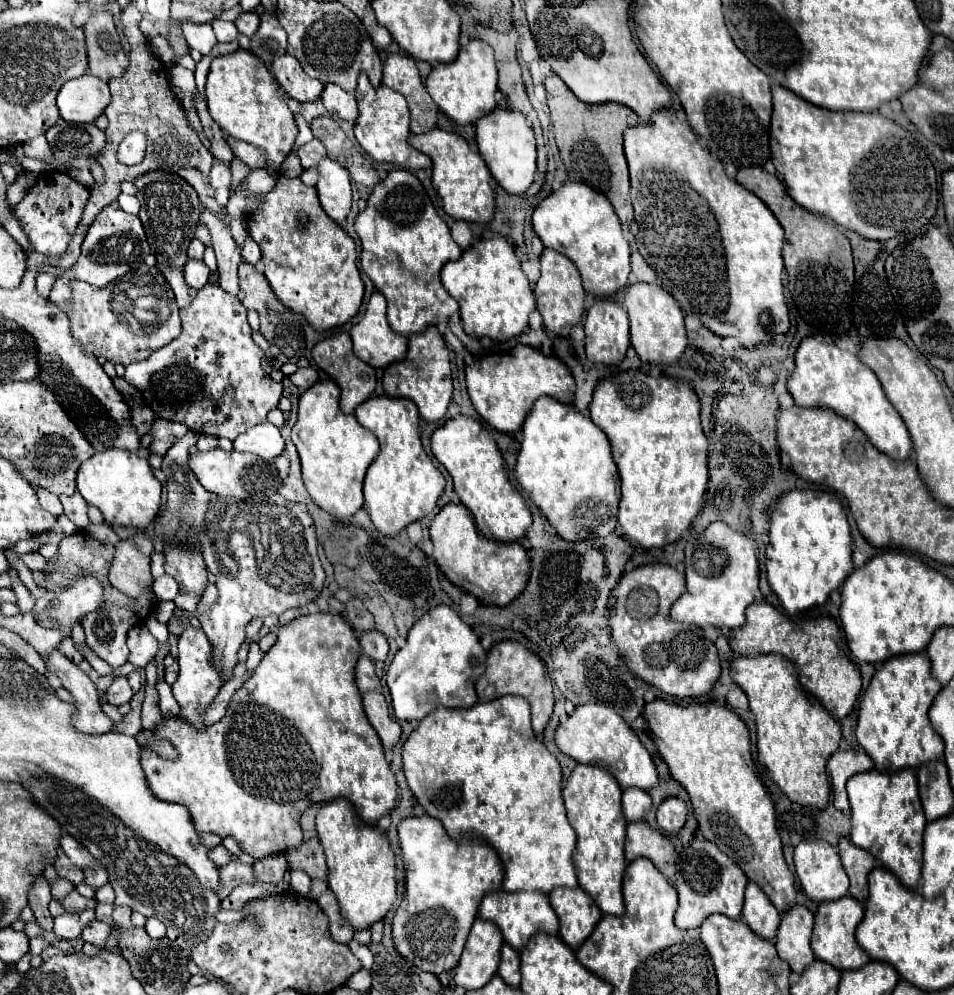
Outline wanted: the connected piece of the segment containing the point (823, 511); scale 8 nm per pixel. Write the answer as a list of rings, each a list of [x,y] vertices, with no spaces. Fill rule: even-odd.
[[[791,490],[785,492],[771,512],[771,532],[769,532],[769,546],[767,546],[767,580],[773,592],[779,596],[783,608],[787,612],[801,612],[809,606],[823,604],[829,594],[839,588],[847,574],[851,574],[851,530],[847,522],[847,514],[843,510],[841,500],[833,492],[821,490]]]

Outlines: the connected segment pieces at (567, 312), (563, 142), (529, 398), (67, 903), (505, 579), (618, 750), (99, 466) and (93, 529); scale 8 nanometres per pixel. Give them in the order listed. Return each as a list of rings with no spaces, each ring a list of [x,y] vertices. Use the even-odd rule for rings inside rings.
[[[545,248],[541,254],[541,276],[535,284],[537,310],[543,316],[543,324],[549,332],[557,336],[569,336],[569,330],[579,324],[585,312],[585,290],[581,286],[581,276],[577,266],[563,254]]]
[[[551,72],[545,80],[547,104],[551,110],[551,122],[555,128],[555,142],[561,152],[561,160],[567,166],[569,180],[585,182],[605,194],[613,204],[619,220],[629,226],[633,222],[633,206],[629,198],[629,170],[623,154],[623,130],[627,126],[637,126],[639,116],[617,102],[605,104],[585,104],[569,90],[569,86]]]
[[[517,344],[505,354],[491,354],[467,366],[467,392],[481,418],[499,432],[517,432],[523,426],[533,402],[539,396],[553,396],[561,402],[573,402],[575,380],[569,368],[555,356],[545,356],[541,350]]]
[[[73,890],[63,902],[61,902],[69,912],[83,912],[87,908],[95,908],[97,906],[97,900],[95,898],[85,898],[81,896],[77,890]]]
[[[449,502],[431,520],[433,558],[443,574],[483,604],[507,606],[523,592],[529,578],[529,558],[519,542],[499,542],[485,538],[473,520],[473,514],[461,502]]]
[[[587,702],[581,704],[573,710],[573,714],[567,718],[567,722],[559,724],[555,732],[555,742],[559,750],[573,760],[581,764],[599,764],[607,770],[613,772],[621,788],[641,788],[641,790],[651,790],[657,784],[657,768],[647,752],[647,748],[639,742],[637,734],[627,726],[619,714],[599,702]]]
[[[119,448],[93,454],[83,462],[77,472],[77,490],[87,504],[97,506],[103,512],[105,522],[111,526],[135,526],[145,530],[155,520],[161,506],[161,482],[151,474],[149,462]]]
[[[89,524],[89,528],[87,528],[87,534],[91,534],[95,540],[99,540],[99,542],[103,542],[103,544],[117,544],[119,542],[119,536],[111,530],[111,526],[109,524]]]

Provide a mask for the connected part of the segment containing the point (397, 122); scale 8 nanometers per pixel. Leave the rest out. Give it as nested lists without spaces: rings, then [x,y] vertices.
[[[359,74],[359,86],[357,86],[357,104],[359,104],[359,116],[355,120],[355,138],[359,140],[361,148],[377,162],[391,162],[407,170],[427,168],[431,166],[429,156],[415,150],[407,138],[409,138],[409,108],[403,98],[403,94],[379,86],[373,88],[369,84],[367,74]]]

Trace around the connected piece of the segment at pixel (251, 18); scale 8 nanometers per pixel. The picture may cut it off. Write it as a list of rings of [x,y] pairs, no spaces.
[[[243,12],[243,14],[237,16],[235,26],[239,28],[239,32],[243,32],[247,36],[253,36],[255,30],[259,28],[259,16],[255,12]]]

